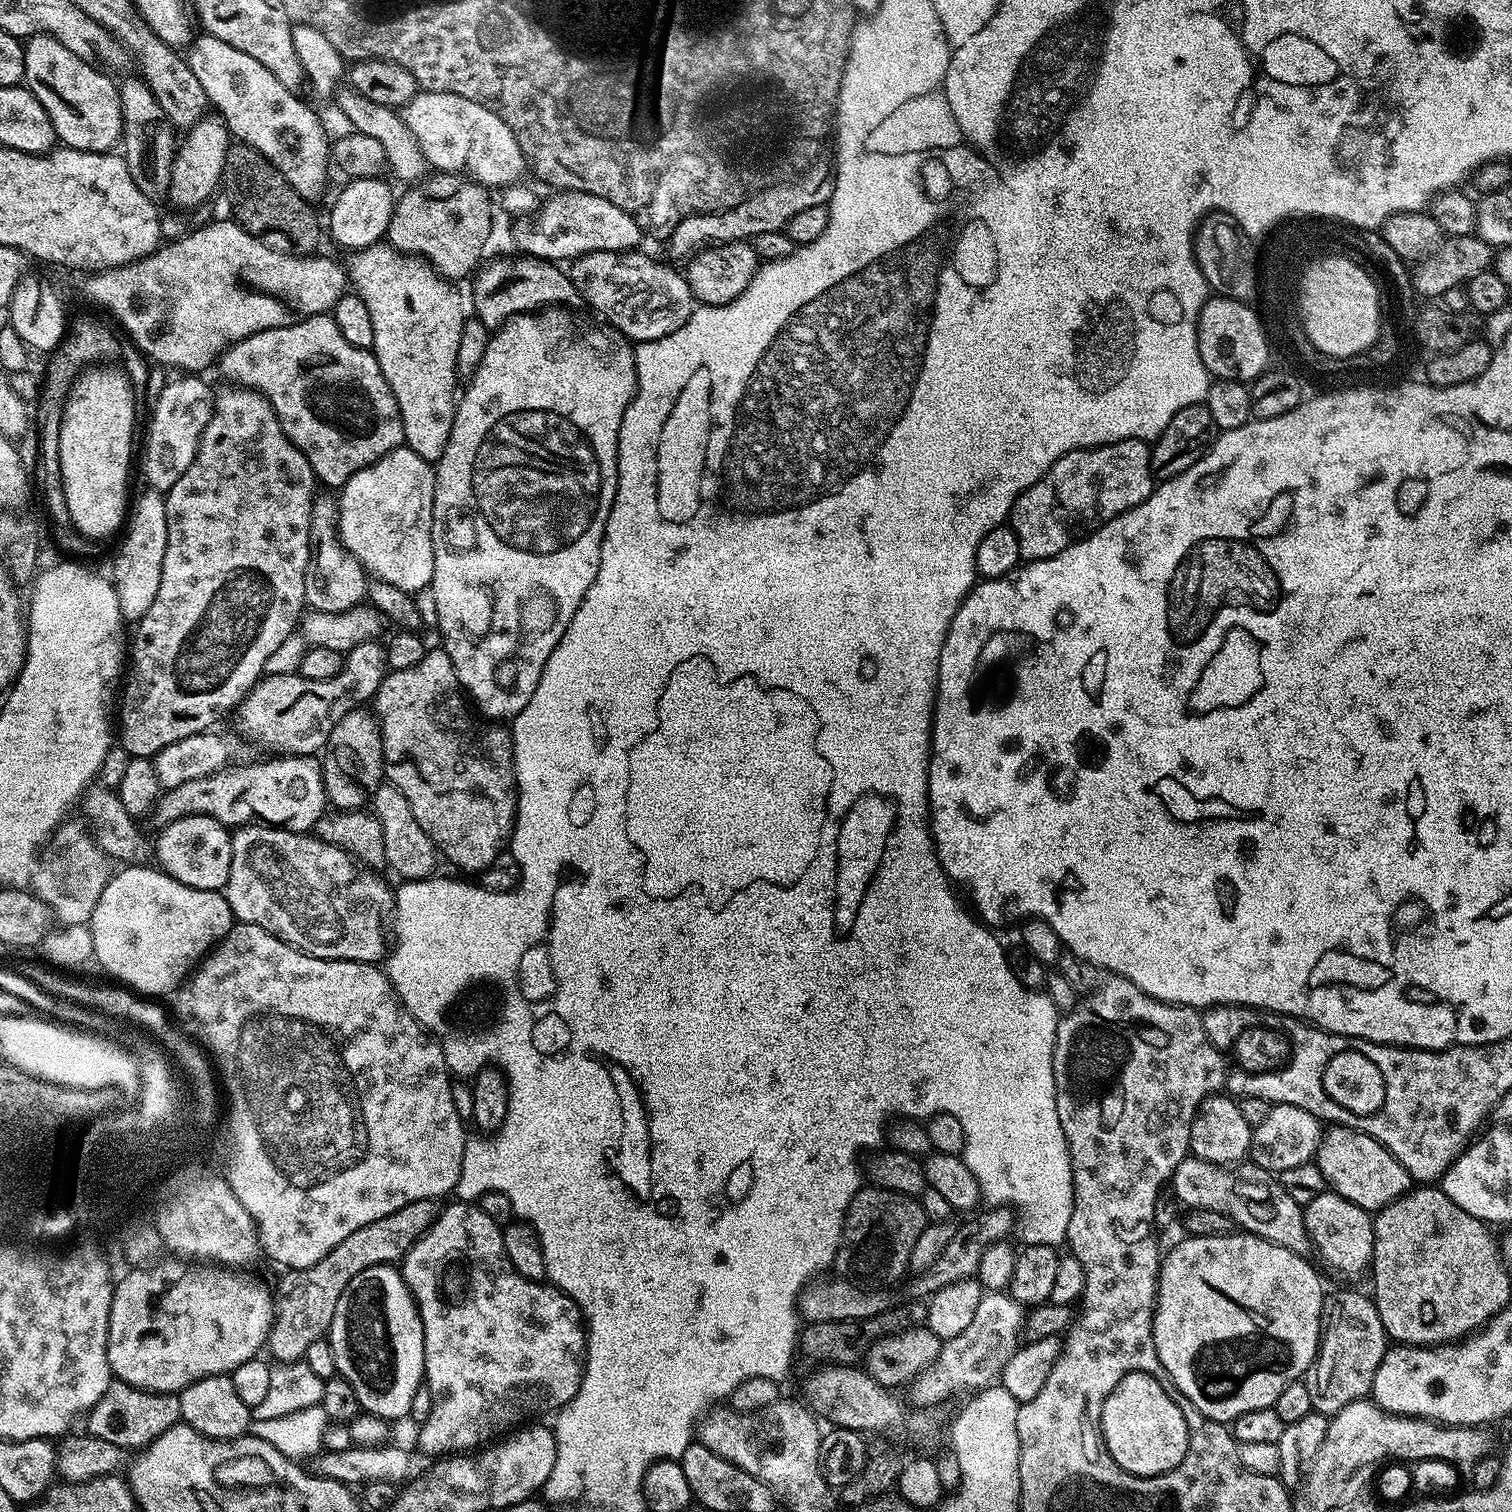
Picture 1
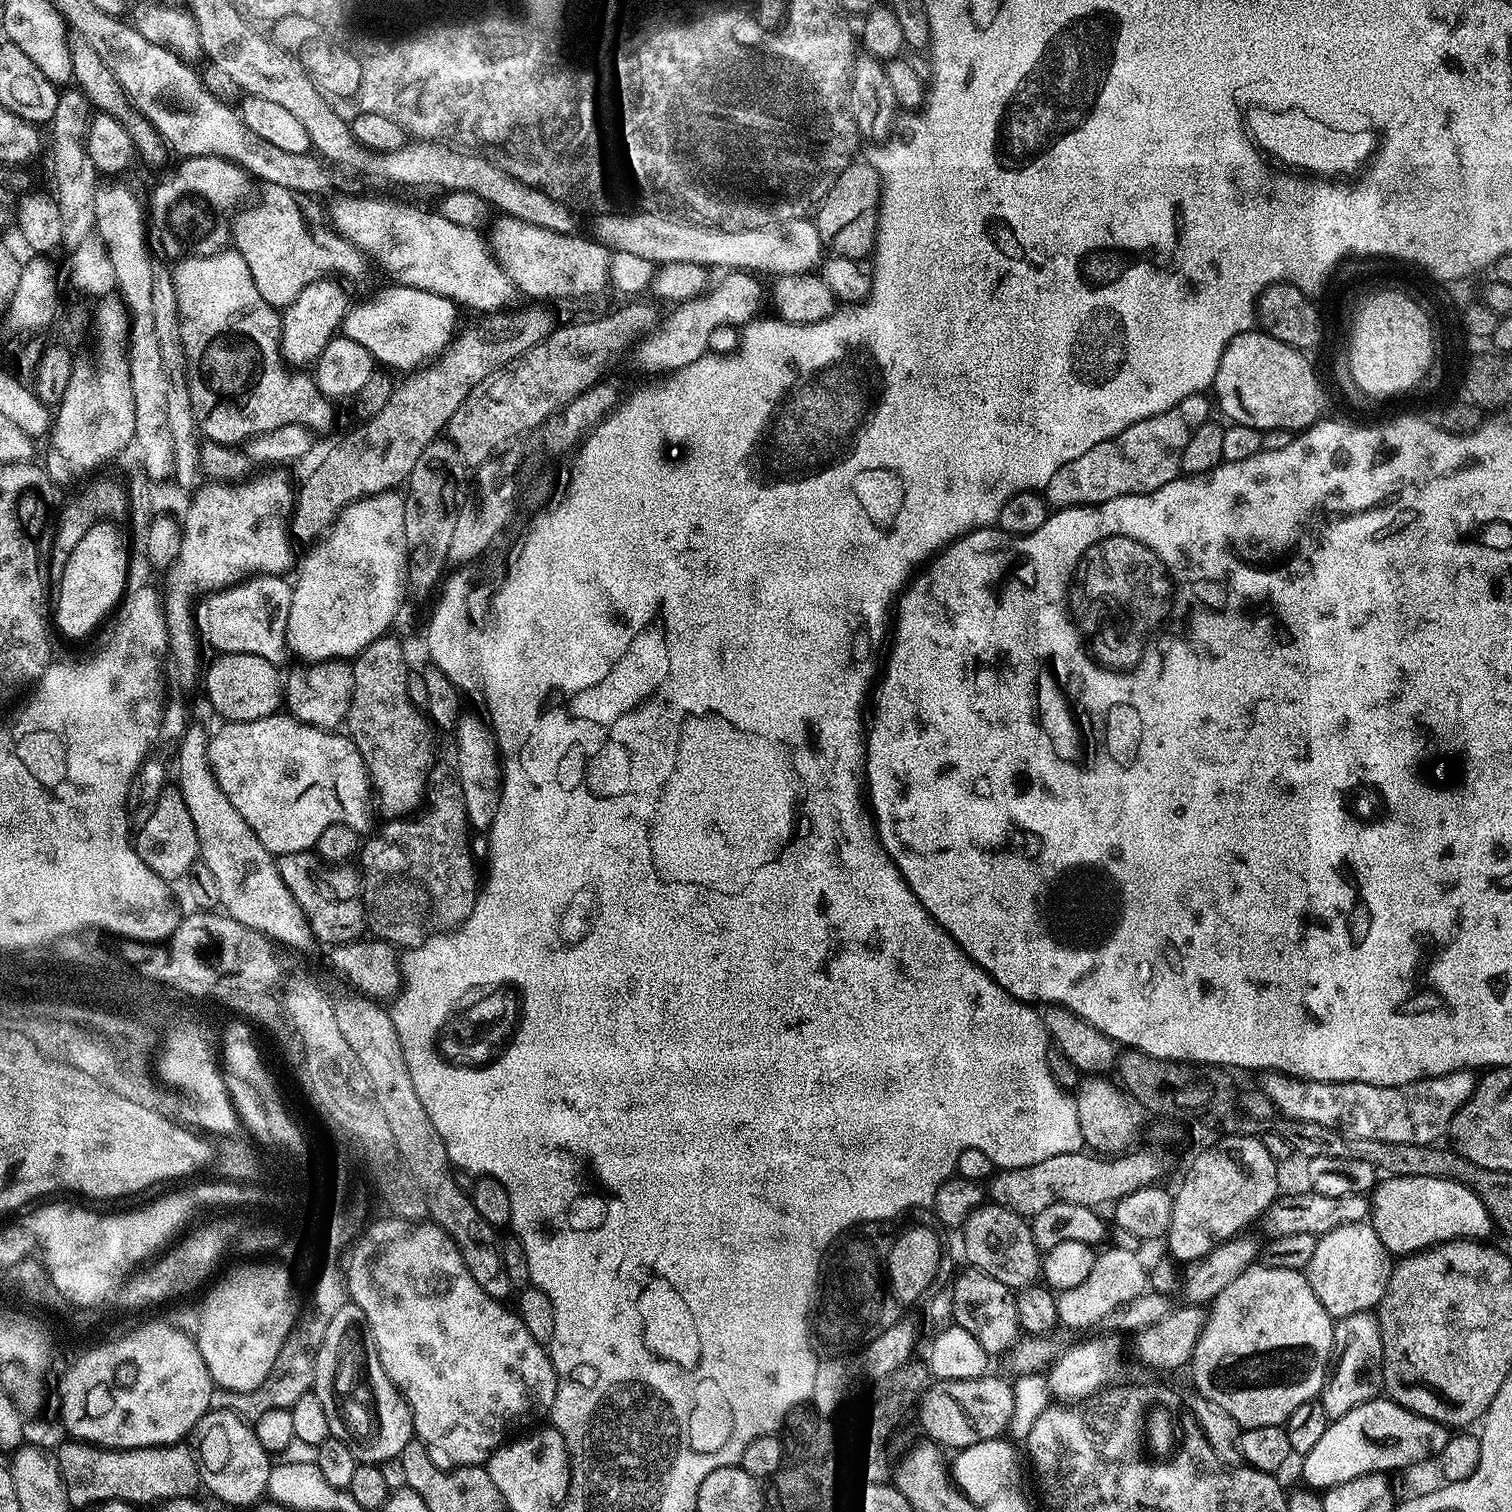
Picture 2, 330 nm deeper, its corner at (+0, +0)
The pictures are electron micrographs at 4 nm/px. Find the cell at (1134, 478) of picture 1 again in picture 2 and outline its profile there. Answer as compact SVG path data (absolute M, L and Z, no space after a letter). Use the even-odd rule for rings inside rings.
M1204 394L1182 398L1182 402L1178 406L1174 406L1162 414L1154 414L1150 418L1134 422L1134 426L1122 430L1122 434L1118 434L1106 442L1098 442L1098 446L1090 446L1090 450L1076 453L1072 460L1063 461L1058 474L1054 474L1050 478L1050 482L1043 485L1044 499L1056 510L1082 508L1094 504L1105 504L1114 498L1123 496L1145 496L1166 486L1166 482L1177 479L1181 475L1182 450L1186 450L1186 442L1190 438L1190 434L1197 426L1209 419L1207 399L1209 400L1209 397Z

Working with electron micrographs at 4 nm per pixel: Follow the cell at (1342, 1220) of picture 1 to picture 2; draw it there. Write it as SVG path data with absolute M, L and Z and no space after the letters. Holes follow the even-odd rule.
M1359 1220L1338 1226L1318 1237L1314 1254L1310 1254L1306 1275L1310 1290L1314 1290L1314 1298L1322 1302L1329 1316L1339 1318L1373 1311L1386 1294L1393 1267L1393 1257L1386 1246L1382 1246L1382 1238L1378 1238L1371 1223Z

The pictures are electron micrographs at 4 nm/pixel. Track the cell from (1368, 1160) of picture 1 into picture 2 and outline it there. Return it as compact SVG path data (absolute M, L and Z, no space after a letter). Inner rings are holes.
M1388 1176L1381 1179L1370 1193L1370 1223L1372 1229L1382 1238L1382 1246L1396 1258L1423 1252L1433 1244L1444 1244L1448 1240L1461 1238L1484 1238L1488 1231L1493 1231L1492 1217L1486 1206L1456 1180L1443 1180L1429 1176Z

